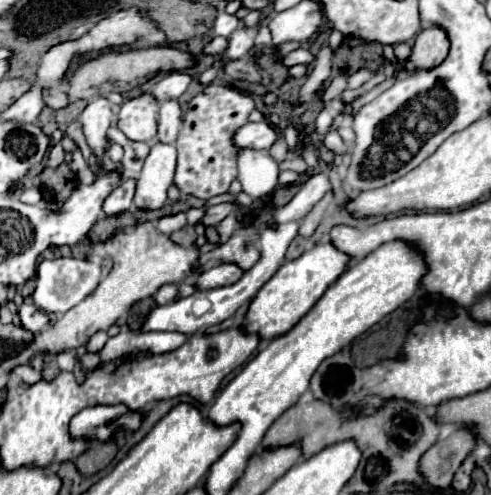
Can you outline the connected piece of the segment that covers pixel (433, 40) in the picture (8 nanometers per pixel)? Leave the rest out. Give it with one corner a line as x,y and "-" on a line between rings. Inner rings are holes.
433,25
429,29
423,29
413,45
413,53
407,61
407,71
413,69
431,69
437,67
449,53
449,37
447,31

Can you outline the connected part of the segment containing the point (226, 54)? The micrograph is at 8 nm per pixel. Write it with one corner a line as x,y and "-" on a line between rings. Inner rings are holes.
237,27
231,35
229,35
229,41
227,41
227,47
225,51
221,53
223,59
241,59
241,57
247,57
249,51
253,49
253,35
249,29
245,27

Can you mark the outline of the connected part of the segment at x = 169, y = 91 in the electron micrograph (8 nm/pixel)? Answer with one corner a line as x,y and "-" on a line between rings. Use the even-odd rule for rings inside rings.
171,71
163,79
159,79
159,83
153,87
153,95
159,99
159,103
163,103
167,99
177,99
187,91
191,81
195,81
195,77
191,73

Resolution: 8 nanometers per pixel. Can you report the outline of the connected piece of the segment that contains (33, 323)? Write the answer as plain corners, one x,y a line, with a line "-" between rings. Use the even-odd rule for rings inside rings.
23,303
21,307
19,307
19,319
21,319
21,327
25,329
25,331
29,331
29,333
33,333
33,335
37,335
37,333
41,333
43,329
47,329
49,327
49,315
47,313
43,313
43,311
39,311
35,305
31,305
31,303

